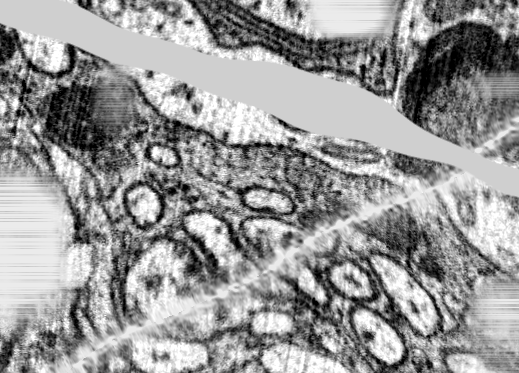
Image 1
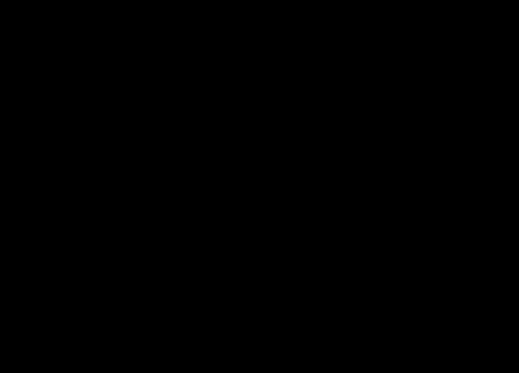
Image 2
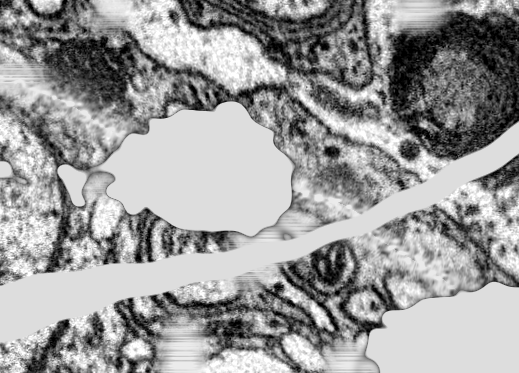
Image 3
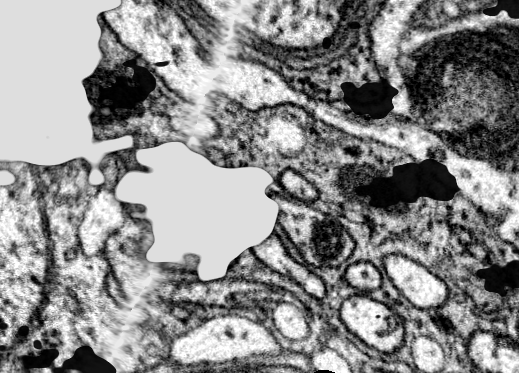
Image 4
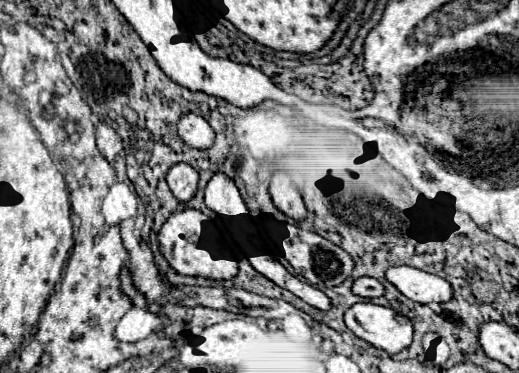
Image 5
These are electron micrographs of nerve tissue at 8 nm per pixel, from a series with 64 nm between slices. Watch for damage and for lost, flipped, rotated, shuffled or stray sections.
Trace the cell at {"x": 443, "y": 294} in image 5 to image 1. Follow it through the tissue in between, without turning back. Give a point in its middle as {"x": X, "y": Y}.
{"x": 406, "y": 293}

